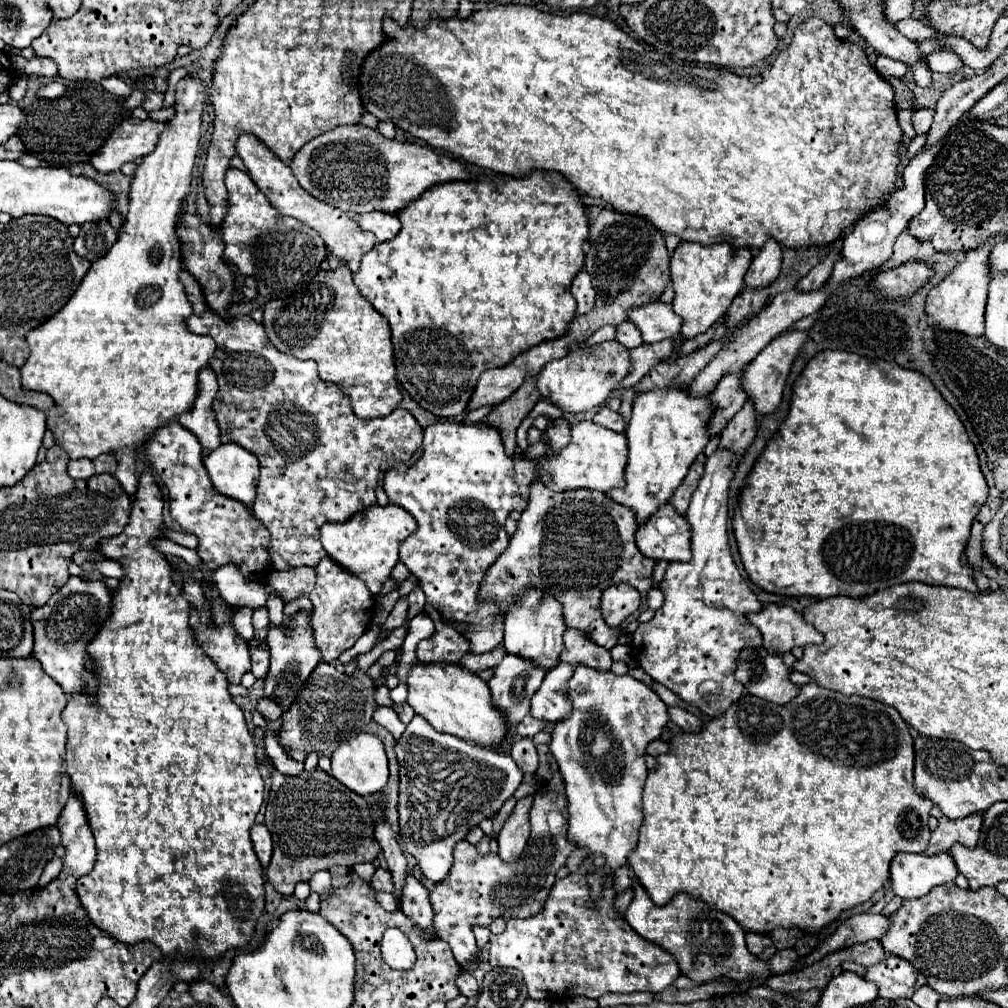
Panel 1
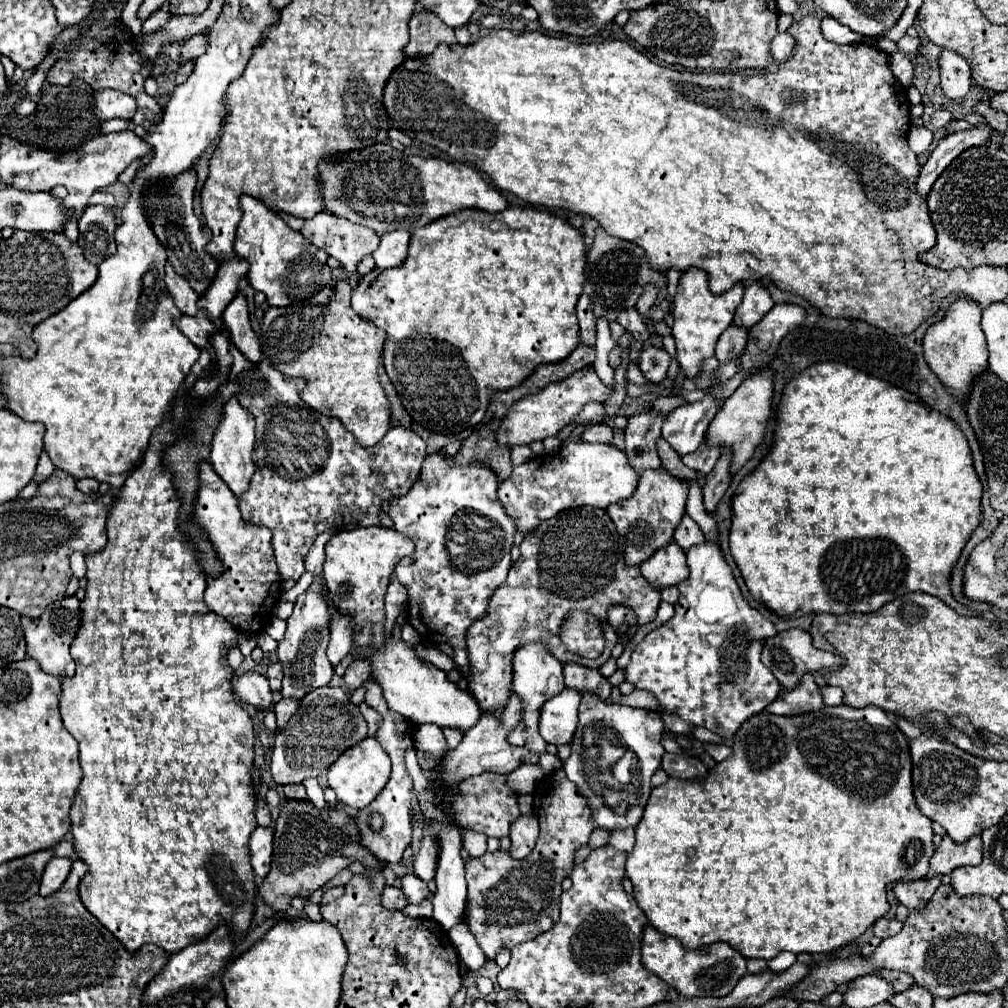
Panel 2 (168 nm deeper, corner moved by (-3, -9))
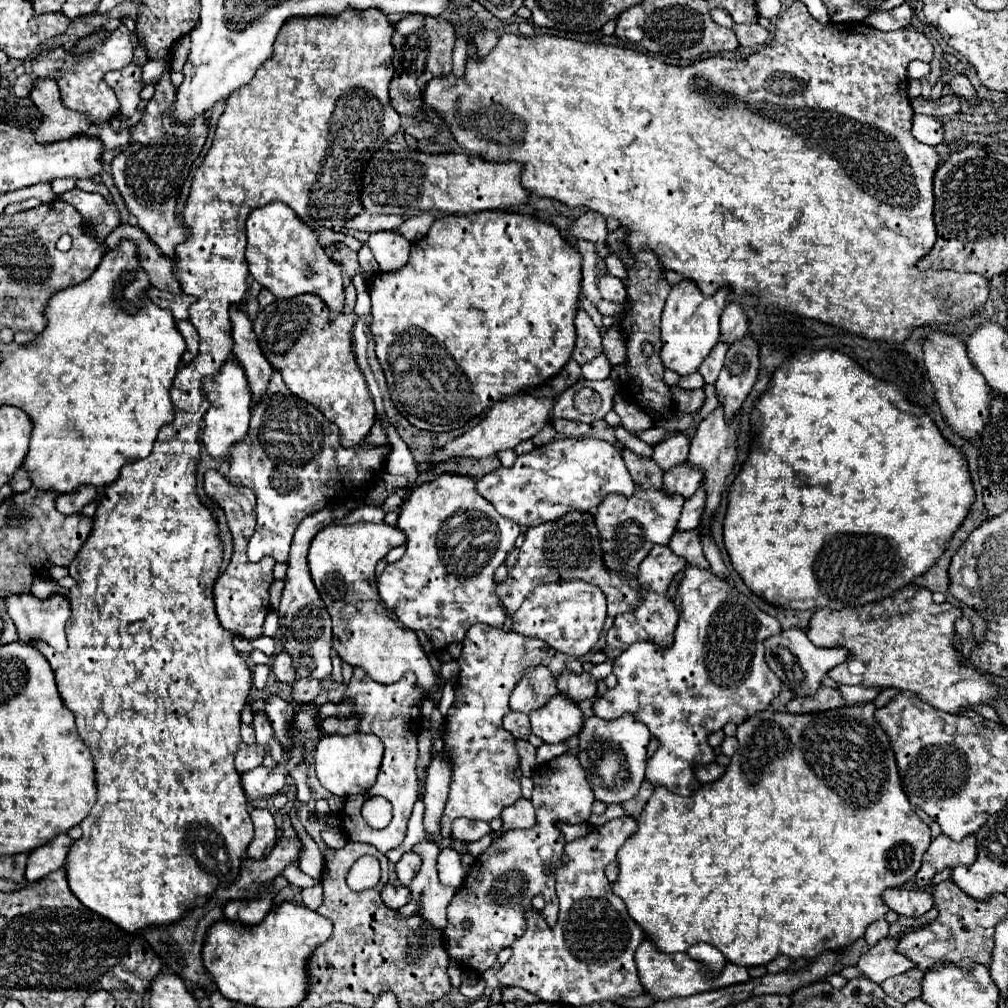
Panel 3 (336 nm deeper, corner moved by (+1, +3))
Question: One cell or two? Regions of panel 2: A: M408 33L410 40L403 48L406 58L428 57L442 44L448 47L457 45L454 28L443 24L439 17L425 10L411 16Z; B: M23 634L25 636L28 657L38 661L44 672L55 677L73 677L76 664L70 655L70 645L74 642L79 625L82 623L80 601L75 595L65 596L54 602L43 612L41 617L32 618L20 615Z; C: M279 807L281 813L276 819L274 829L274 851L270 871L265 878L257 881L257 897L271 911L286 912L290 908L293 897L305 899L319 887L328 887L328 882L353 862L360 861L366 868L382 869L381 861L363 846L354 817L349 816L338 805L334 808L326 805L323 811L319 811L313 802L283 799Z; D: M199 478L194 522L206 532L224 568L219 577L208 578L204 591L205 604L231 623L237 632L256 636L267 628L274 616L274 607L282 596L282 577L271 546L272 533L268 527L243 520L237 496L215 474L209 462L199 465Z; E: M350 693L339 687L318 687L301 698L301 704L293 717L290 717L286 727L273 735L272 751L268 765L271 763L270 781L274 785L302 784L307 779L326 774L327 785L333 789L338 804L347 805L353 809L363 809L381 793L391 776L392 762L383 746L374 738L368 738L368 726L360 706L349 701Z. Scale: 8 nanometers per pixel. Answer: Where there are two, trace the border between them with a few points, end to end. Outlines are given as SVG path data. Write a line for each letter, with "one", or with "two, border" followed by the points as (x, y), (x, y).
A: one
B: one
C: one
D: one
E: two, border (367, 738), (363, 738), (347, 748), (330, 765), (326, 773)

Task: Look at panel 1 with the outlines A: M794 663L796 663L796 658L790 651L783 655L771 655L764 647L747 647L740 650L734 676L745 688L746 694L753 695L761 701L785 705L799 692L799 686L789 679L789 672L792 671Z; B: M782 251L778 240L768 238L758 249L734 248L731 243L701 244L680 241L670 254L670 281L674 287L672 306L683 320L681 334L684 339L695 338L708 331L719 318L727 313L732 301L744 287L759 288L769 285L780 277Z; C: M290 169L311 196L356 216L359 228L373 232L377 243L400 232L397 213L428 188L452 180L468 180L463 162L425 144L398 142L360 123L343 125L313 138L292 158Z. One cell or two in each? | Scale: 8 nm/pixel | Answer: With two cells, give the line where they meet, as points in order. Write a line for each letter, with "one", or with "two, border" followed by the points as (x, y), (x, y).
A: one
B: two, border (754, 250), (750, 265), (743, 277), (745, 286)
C: two, border (396, 213), (370, 210), (356, 216)

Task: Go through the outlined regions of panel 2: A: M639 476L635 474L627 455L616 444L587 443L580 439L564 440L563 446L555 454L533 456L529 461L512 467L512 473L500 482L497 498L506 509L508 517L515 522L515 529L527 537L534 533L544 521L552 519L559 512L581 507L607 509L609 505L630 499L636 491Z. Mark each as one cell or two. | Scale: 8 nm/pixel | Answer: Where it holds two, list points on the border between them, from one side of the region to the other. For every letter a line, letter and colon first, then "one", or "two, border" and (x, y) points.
A: one

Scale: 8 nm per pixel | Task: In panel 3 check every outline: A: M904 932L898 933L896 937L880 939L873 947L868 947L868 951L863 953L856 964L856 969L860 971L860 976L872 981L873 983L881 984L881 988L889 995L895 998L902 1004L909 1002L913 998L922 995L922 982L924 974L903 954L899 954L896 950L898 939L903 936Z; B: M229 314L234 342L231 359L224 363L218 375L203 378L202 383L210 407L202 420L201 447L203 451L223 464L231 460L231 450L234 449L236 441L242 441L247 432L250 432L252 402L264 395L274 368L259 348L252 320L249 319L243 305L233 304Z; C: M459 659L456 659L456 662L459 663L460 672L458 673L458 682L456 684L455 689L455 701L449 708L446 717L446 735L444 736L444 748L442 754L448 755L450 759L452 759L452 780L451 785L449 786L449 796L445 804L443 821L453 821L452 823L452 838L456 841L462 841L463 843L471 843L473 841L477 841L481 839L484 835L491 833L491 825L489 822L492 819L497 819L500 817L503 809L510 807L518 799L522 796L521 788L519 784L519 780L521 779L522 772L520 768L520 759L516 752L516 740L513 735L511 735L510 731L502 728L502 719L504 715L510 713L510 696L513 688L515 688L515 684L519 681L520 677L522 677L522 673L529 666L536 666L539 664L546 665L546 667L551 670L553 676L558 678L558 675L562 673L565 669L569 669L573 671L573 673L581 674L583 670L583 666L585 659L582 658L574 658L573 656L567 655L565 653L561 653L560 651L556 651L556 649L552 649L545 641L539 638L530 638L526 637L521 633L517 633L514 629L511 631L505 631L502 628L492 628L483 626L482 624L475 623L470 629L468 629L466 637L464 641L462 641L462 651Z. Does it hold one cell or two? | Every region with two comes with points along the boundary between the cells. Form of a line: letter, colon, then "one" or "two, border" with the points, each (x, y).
A: two, border (915, 967), (909, 968), (879, 983)
B: two, border (231, 359), (233, 358), (244, 371), (251, 396), (254, 399)
C: two, border (452, 820), (455, 817), (465, 815), (488, 822)

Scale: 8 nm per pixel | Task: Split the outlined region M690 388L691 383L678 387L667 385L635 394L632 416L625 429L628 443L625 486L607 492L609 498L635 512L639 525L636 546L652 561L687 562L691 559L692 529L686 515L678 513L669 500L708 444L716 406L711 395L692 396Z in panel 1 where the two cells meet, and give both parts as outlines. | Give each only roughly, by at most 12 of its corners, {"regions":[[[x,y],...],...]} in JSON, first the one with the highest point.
{"regions":[[[691,383],[635,394],[625,486],[638,525],[669,503],[716,411]],[[672,503],[638,526],[652,561],[691,559],[692,529]]]}

